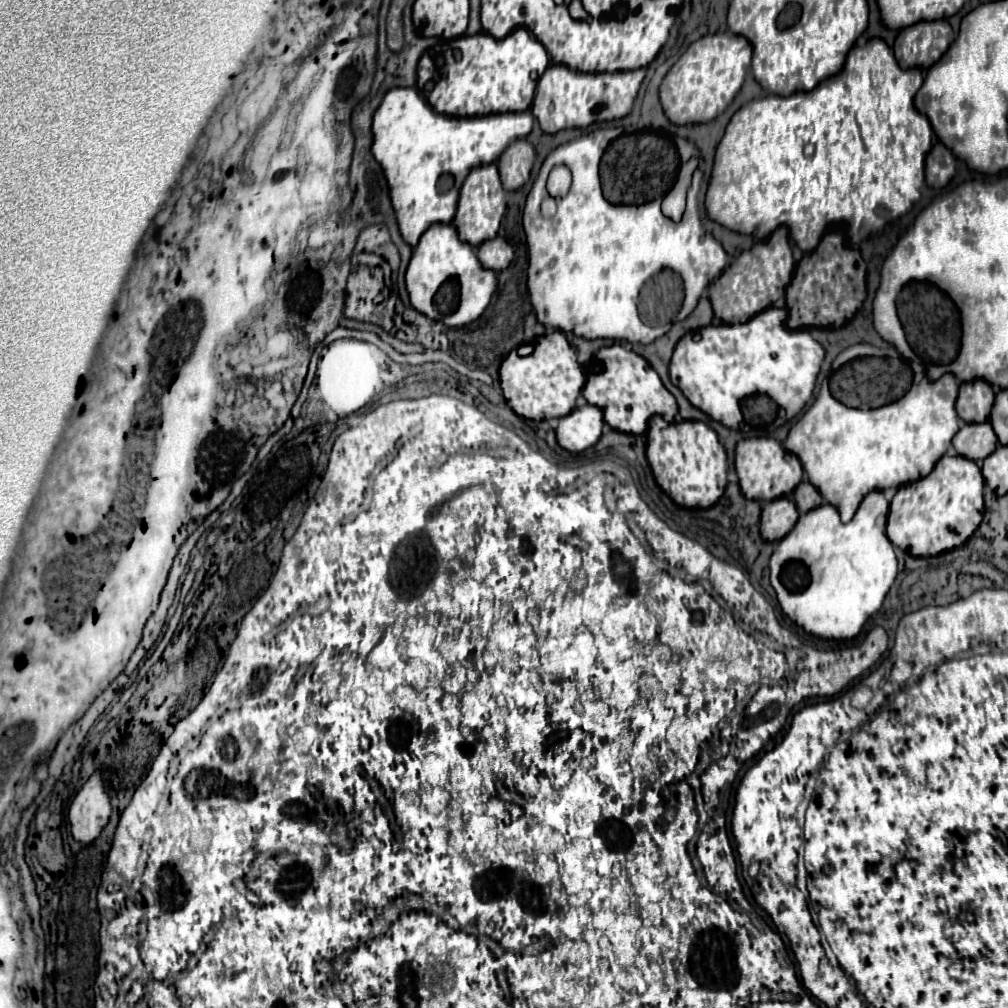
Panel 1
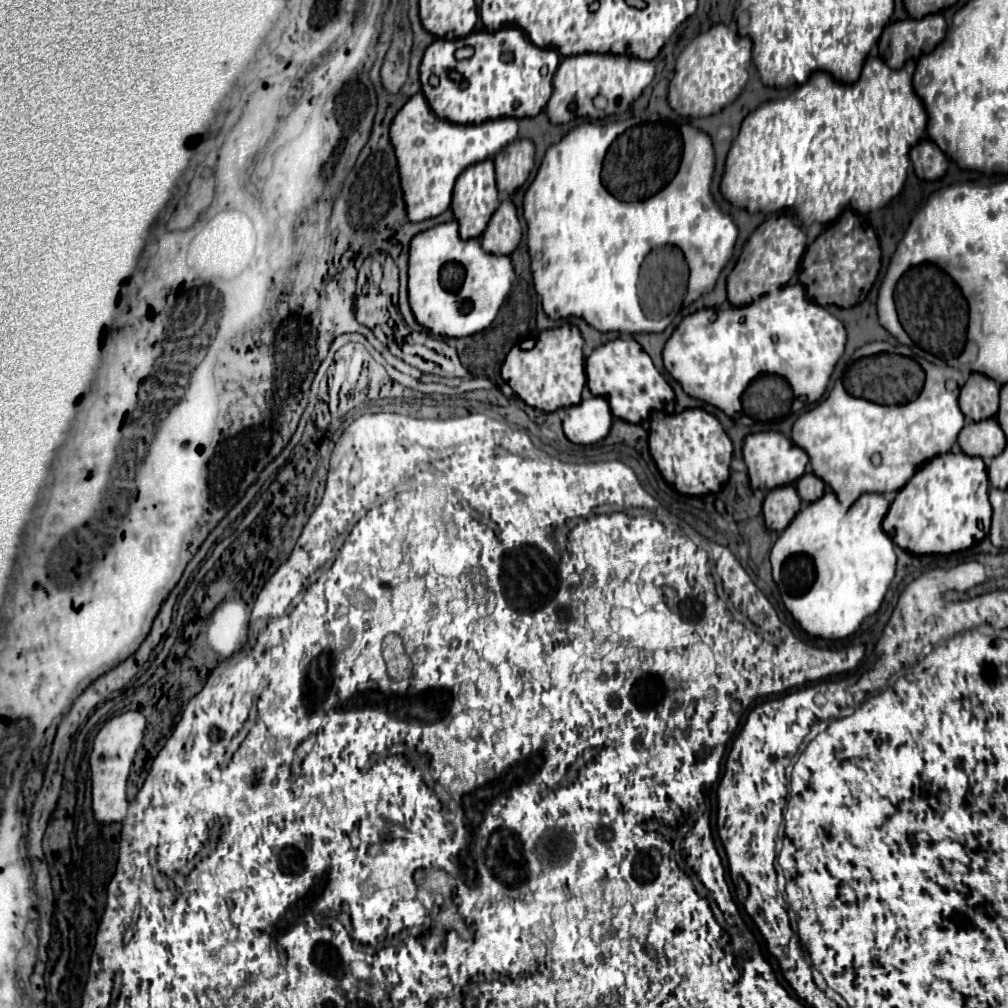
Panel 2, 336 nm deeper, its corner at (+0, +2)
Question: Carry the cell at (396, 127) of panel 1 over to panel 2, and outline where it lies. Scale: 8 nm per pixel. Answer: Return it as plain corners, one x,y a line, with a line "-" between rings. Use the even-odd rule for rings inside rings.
414,94
396,114
390,126
390,138
398,158
400,182
410,222
420,222
448,210
452,202
452,188
458,174
478,160
492,158
506,144
518,136
518,122
514,118
496,118
482,124
460,126
438,118
424,94

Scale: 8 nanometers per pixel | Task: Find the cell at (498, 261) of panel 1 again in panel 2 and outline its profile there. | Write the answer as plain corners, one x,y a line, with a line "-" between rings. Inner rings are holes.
504,200
492,214
488,228
480,236
480,244
490,254
512,254
522,236
512,200

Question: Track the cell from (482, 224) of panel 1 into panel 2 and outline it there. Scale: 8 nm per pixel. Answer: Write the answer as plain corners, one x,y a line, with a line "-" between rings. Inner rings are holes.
488,158
484,162
468,166
468,170
464,170
464,174
460,174
460,178
456,180
454,196
452,196
452,210
454,210
454,218
460,224
460,238
464,240
478,238
486,230
488,220
496,208
498,208
498,192
496,192
496,182
494,182
494,164

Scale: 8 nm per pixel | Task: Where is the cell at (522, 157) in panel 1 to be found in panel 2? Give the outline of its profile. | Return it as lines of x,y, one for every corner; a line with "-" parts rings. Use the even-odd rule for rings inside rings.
530,140
510,142
494,158
496,184
502,194
514,194
530,176
534,168
534,144

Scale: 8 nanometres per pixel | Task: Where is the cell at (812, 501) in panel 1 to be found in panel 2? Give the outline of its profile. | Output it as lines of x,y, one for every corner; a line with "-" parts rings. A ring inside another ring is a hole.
808,472
808,474
804,474
804,476
796,482
796,490
798,490
800,498
802,498
806,504
810,504
810,502
816,502
818,498
824,496
826,484
824,484
820,478
816,478
814,474

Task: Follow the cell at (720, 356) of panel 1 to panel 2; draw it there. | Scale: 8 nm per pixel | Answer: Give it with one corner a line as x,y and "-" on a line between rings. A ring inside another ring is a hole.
788,284
776,292
768,292
742,308
702,308
694,314
688,314
668,338
662,358
664,368
674,376
676,382
684,388
686,394
704,400
728,416
734,416
740,410
740,394
744,386
756,374
780,374
788,378
796,396
804,396
808,402
816,402
828,386
828,380
834,372
836,362
844,354
846,346
846,328
844,324
832,316
826,308
808,300
802,284

